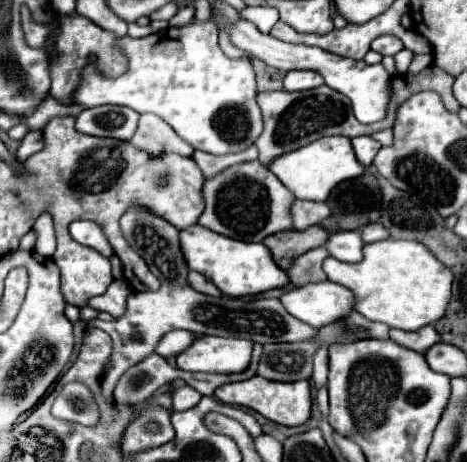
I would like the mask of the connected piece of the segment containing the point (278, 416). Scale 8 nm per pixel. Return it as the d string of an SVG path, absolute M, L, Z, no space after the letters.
M252 376L250 380L244 382L234 382L234 384L224 384L220 386L214 396L224 402L224 404L236 404L236 406L246 406L250 410L256 410L264 418L284 424L284 426L300 426L310 418L310 384L308 380L298 380L298 382L272 382L264 380L262 376Z

